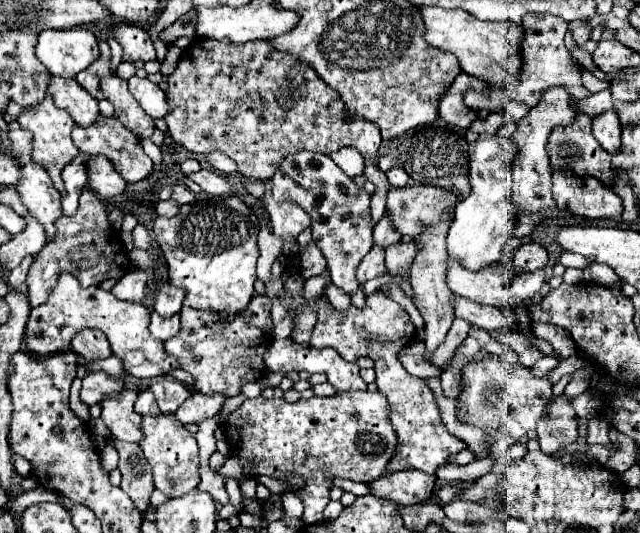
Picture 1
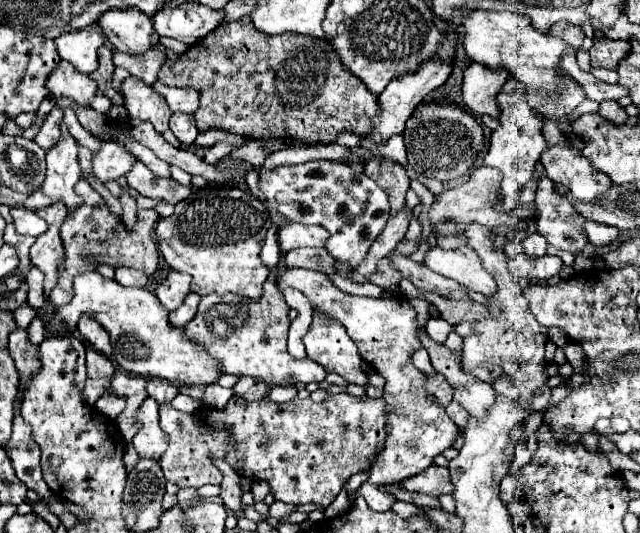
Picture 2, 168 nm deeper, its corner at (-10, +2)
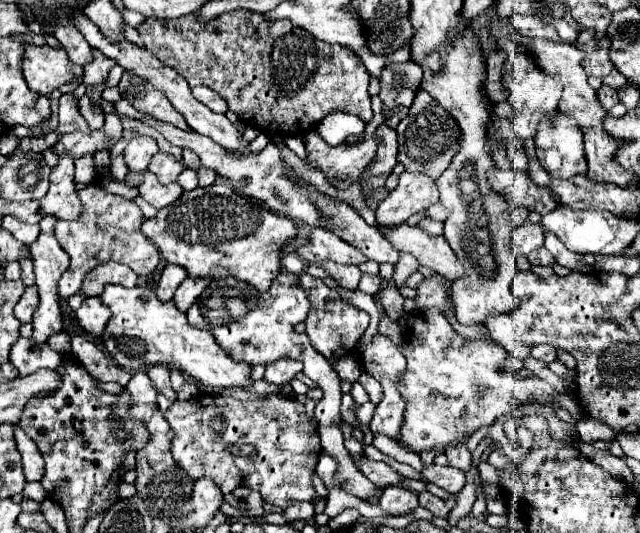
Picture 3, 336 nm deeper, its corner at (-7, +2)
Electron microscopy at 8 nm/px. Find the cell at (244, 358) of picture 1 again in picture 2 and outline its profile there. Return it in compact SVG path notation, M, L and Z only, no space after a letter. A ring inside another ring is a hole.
M276 281L264 283L264 295L260 301L242 299L238 295L206 295L200 301L196 317L186 325L184 333L190 341L198 343L214 359L220 361L220 373L236 377L252 377L264 381L270 387L292 385L292 383L310 383L324 381L326 371L312 359L292 359L286 351L288 339L288 303L284 295L278 293Z

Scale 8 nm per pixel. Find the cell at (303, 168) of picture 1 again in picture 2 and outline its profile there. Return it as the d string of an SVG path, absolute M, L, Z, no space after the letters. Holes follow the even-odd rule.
M318 159L302 165L282 165L260 175L260 189L266 203L286 219L300 221L302 213L306 225L322 225L330 233L326 251L352 269L362 263L370 245L382 233L386 219L390 219L386 191L348 163Z

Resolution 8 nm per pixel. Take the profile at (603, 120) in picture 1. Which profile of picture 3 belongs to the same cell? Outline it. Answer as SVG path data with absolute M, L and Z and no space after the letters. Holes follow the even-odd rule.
M601 85L601 87L597 89L597 93L599 93L599 101L601 101L601 105L603 105L607 111L609 111L613 105L619 103L619 95L617 95L617 91L611 89L611 87L607 87L607 85Z

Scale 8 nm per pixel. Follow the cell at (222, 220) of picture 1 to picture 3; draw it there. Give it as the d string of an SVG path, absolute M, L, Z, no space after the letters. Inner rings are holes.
M209 185L197 187L189 193L183 193L175 203L157 211L155 219L143 223L143 233L159 247L161 255L175 265L183 265L189 277L211 277L223 279L227 275L237 277L239 281L251 283L257 291L267 291L273 279L281 271L281 249L287 241L297 237L297 225L283 215L275 215L247 197L237 195L229 185Z

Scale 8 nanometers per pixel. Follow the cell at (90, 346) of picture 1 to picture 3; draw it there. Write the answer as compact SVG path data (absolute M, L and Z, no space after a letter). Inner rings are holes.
M91 297L81 303L81 307L75 311L75 315L87 333L101 337L103 327L107 325L107 321L111 317L111 311L105 305L101 305L101 301L97 297Z

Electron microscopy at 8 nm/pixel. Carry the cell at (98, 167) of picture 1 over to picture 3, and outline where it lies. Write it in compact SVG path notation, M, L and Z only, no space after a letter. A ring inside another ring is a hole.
M145 171L145 179L139 185L139 195L147 203L151 203L155 209L163 209L163 207L171 205L177 197L181 197L181 193L183 193L183 189L179 183L161 185L151 171Z

